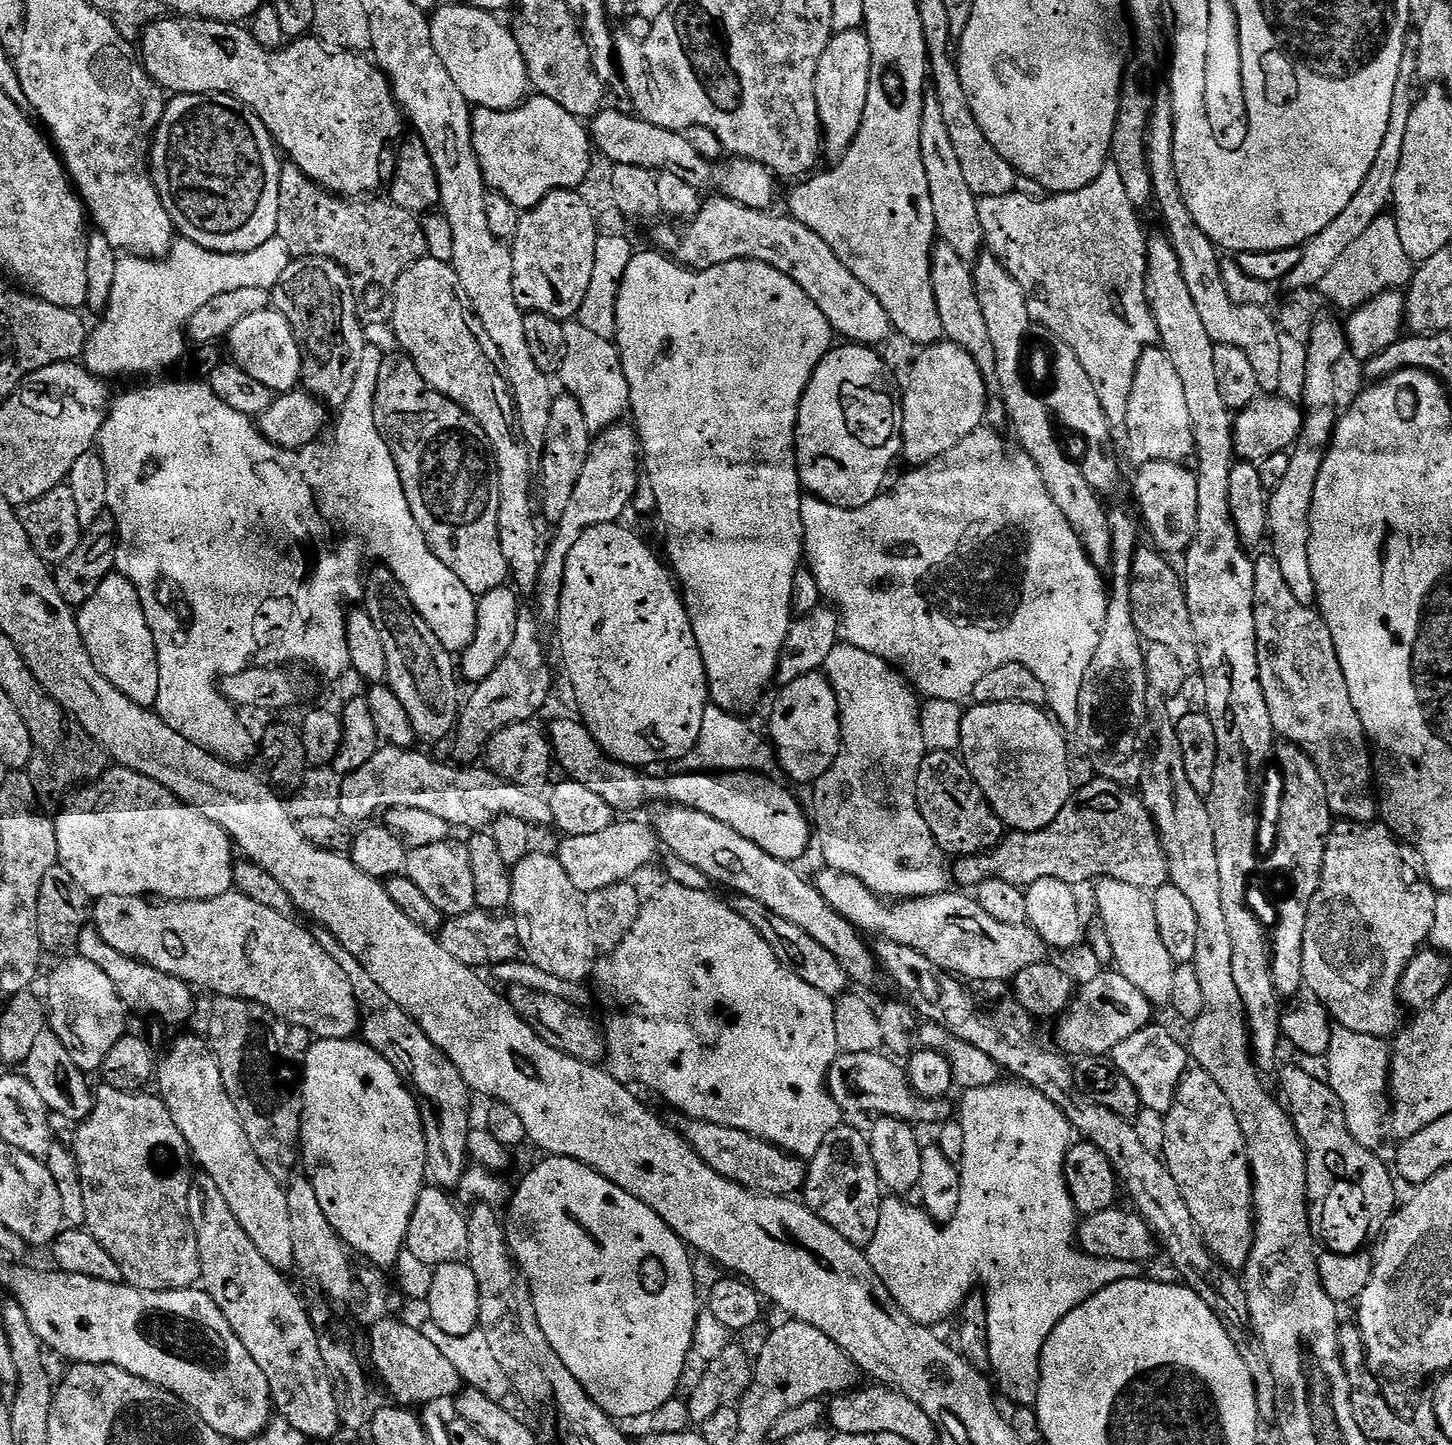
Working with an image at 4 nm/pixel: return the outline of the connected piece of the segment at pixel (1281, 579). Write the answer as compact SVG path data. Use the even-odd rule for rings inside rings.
M1271 554L1256 556L1254 560L1254 626L1256 627L1256 649L1258 650L1258 674L1262 682L1262 694L1266 698L1266 710L1270 710L1270 722L1273 733L1281 741L1296 744L1310 757L1314 766L1322 774L1322 782L1326 786L1326 798L1330 802L1330 810L1333 817L1340 820L1353 820L1359 824L1373 823L1379 817L1380 805L1378 803L1378 792L1374 787L1374 753L1368 743L1368 736L1362 726L1362 718L1358 718L1358 710L1354 710L1354 702L1350 702L1350 686L1346 686L1346 674L1342 674L1342 662L1338 662L1338 650L1334 646L1334 638L1315 607L1298 602L1294 598L1290 586L1286 586L1286 578L1282 575L1282 566Z

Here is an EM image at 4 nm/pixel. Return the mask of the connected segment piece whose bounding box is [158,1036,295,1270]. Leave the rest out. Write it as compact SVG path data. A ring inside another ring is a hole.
M180 1036L158 1060L158 1095L170 1110L182 1138L186 1138L193 1161L202 1167L203 1175L218 1182L222 1198L226 1198L234 1218L250 1234L250 1242L258 1246L262 1258L281 1270L293 1267L294 1247L287 1209L286 1188L262 1166L246 1130L238 1118L238 1110L222 1082L218 1062L210 1051L207 1039Z

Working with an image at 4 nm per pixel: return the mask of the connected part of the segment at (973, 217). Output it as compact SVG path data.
M934 94L925 95L924 109L922 110L922 154L926 166L926 180L930 182L930 198L934 201L934 218L939 239L949 244L963 260L972 262L985 251L986 241L982 230L982 218L978 218L978 197L974 190L966 182L962 166L958 162L958 153L954 150L954 142L950 139L950 133L946 122L942 122L942 106L938 104L938 98Z

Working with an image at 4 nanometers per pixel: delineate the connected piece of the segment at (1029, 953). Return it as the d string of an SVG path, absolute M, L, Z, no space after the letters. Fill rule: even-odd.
M827 866L821 869L821 872L814 876L816 889L822 894L822 898L826 898L826 902L830 902L830 906L834 906L834 910L838 910L838 914L842 914L842 918L846 918L846 922L850 922L869 937L910 946L910 950L918 950L918 954L934 962L934 966L938 966L943 972L953 973L965 981L1004 980L1004 982L1010 982L1019 972L1026 970L1026 966L1045 963L1047 956L1044 955L1049 955L1048 945L1042 942L1042 938L1031 926L1028 924L1009 926L1003 922L994 922L994 918L990 918L990 914L986 914L986 910L978 906L976 899L963 891L960 893L945 890L933 896L916 896L913 900L889 902L877 892L872 892L870 886L866 886L866 882L862 882L856 876Z

